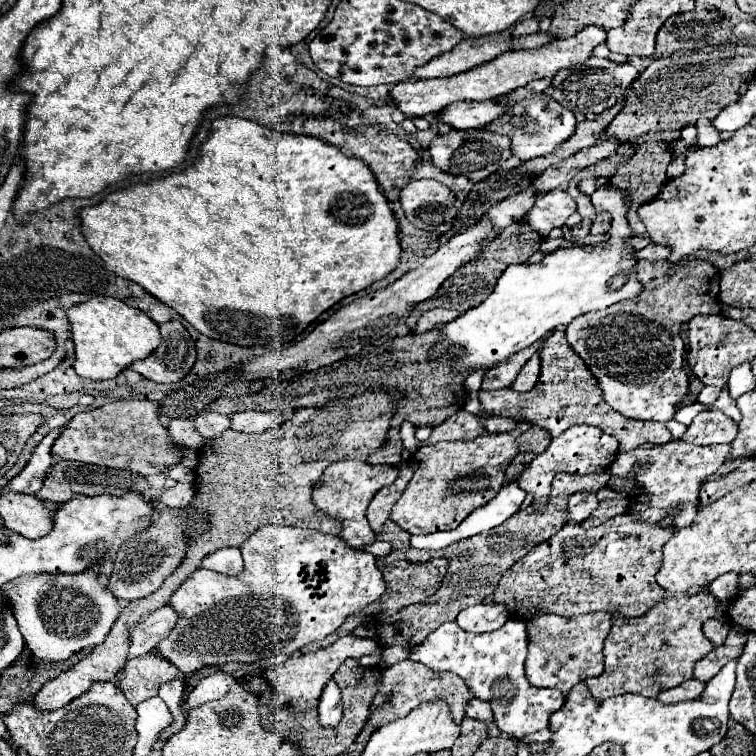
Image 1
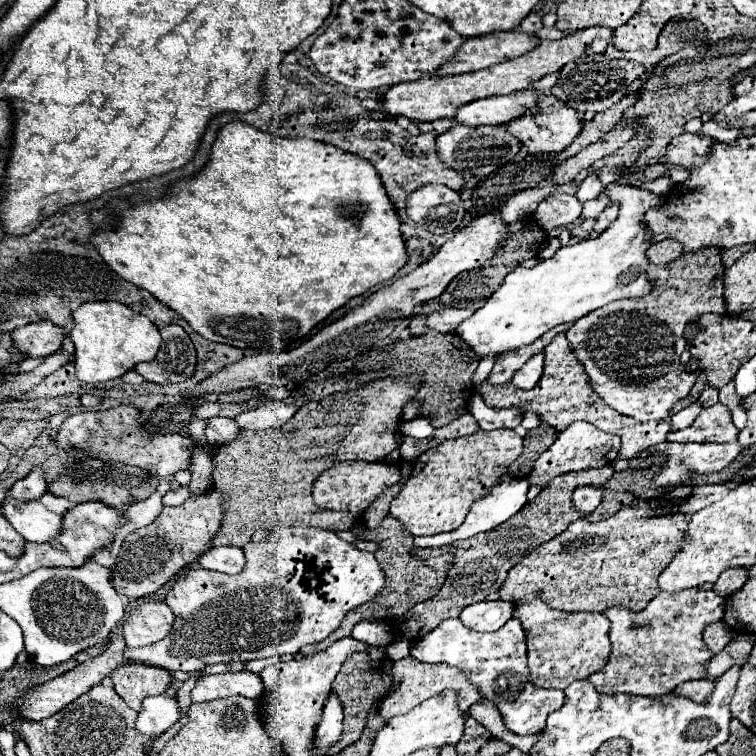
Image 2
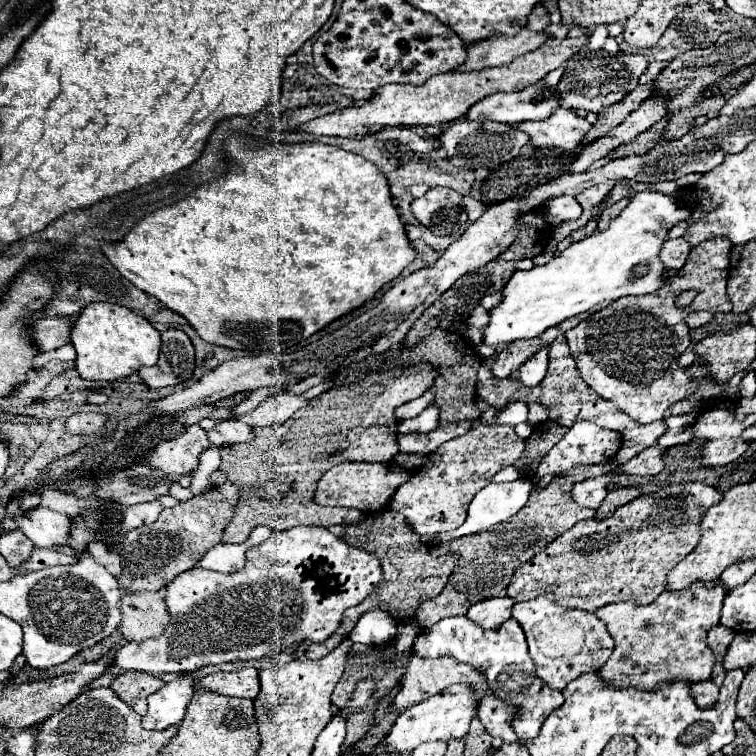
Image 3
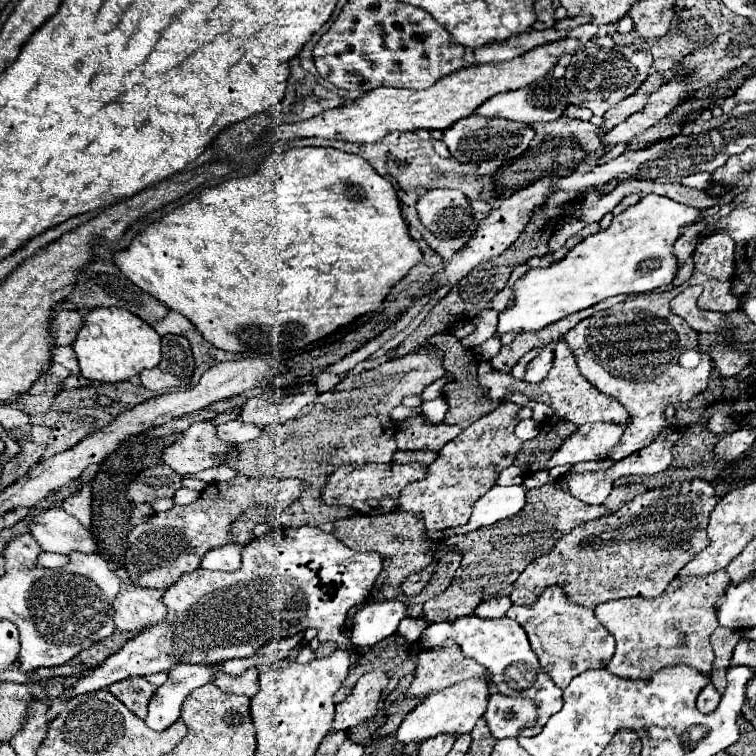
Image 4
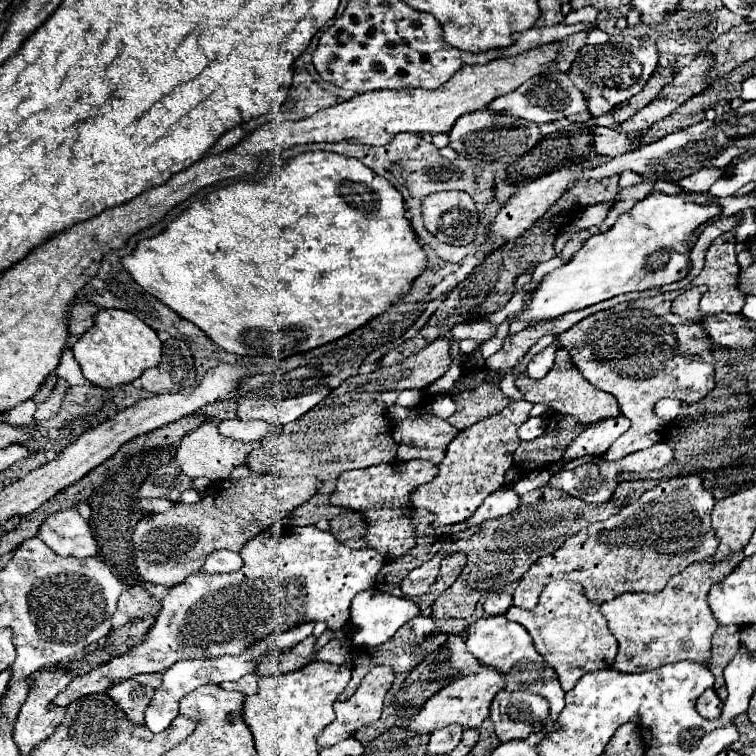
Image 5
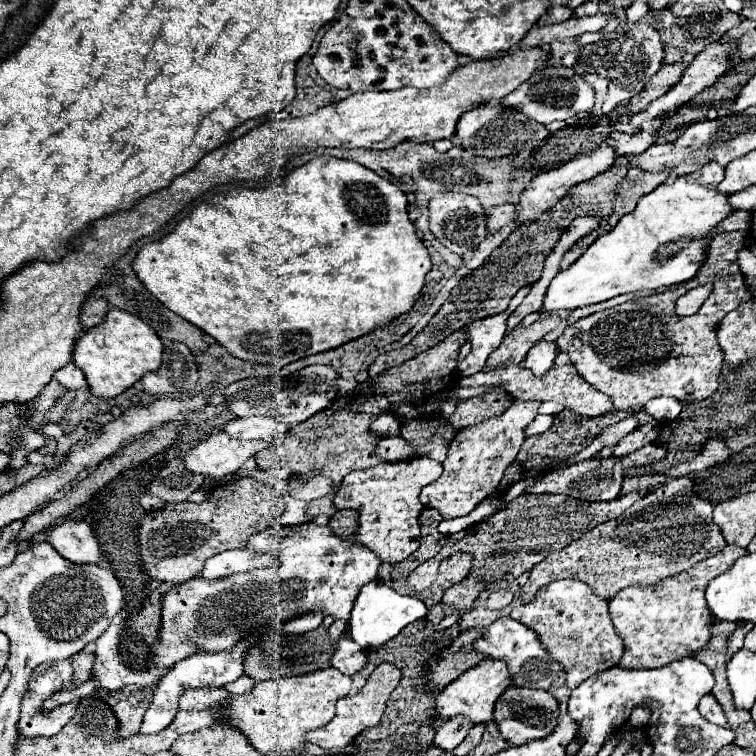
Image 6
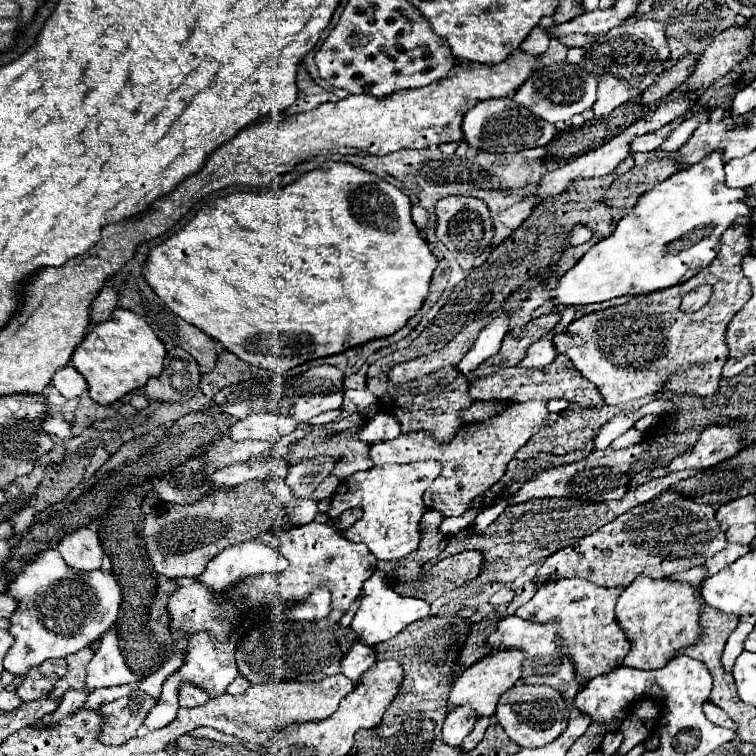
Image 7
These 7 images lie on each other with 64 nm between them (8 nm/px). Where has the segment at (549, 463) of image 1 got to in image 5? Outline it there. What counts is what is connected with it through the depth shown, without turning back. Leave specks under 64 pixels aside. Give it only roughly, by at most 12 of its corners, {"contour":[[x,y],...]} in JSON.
{"contour":[[624,416],[586,426],[560,462],[602,456],[628,430]]}

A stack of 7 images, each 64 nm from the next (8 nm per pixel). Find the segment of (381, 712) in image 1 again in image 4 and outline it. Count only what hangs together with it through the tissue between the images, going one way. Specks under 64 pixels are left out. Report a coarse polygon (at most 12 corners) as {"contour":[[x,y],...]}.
{"contour":[[448,640],[418,654],[404,700],[422,700],[464,678],[484,666]]}

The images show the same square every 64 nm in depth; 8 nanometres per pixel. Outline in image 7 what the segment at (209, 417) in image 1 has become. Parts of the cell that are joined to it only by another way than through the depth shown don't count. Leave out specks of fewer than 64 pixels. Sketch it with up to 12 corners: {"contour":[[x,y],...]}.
{"contour":[[250,414],[230,426],[232,440],[276,442],[298,428],[282,414]]}

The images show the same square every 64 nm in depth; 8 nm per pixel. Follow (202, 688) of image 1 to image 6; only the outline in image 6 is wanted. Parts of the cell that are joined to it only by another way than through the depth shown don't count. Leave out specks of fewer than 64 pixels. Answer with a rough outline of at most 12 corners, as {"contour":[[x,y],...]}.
{"contour":[[240,676],[224,688],[232,694],[252,692],[254,682],[250,676]]}

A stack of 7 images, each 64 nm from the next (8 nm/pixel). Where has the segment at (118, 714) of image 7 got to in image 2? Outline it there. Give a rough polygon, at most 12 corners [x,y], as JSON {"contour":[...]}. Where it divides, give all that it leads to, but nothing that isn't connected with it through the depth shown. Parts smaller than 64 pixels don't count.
{"contour":[[128,660],[112,674],[114,690],[134,710],[162,694],[172,674]]}

